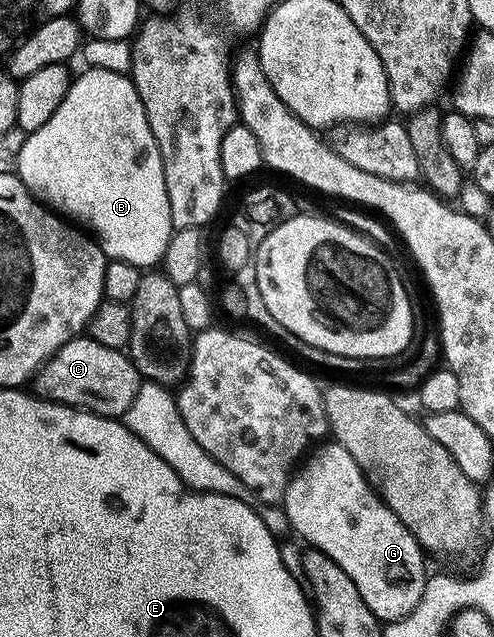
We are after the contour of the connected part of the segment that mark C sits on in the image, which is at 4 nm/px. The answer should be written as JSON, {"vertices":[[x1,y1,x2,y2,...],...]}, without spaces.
{"vertices":[[78,337,67,341,63,349,46,359,31,380,31,391,52,403,80,407,83,411,117,419,124,416,131,401,135,401,135,393,142,381,137,366,125,351,99,345,99,341,88,337]]}

